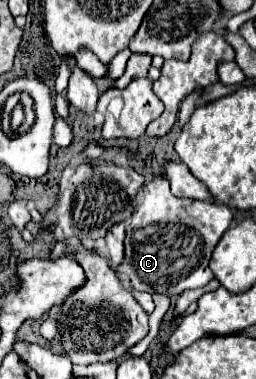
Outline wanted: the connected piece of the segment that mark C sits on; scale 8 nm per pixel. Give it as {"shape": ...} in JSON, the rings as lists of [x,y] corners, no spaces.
{"shape":[[[164,176],[146,182],[140,188],[138,204],[126,226],[124,260],[118,274],[128,278],[134,290],[180,296],[184,290],[206,286],[214,274],[208,266],[212,250],[232,224],[232,210],[218,202],[200,202],[176,198]]]}

